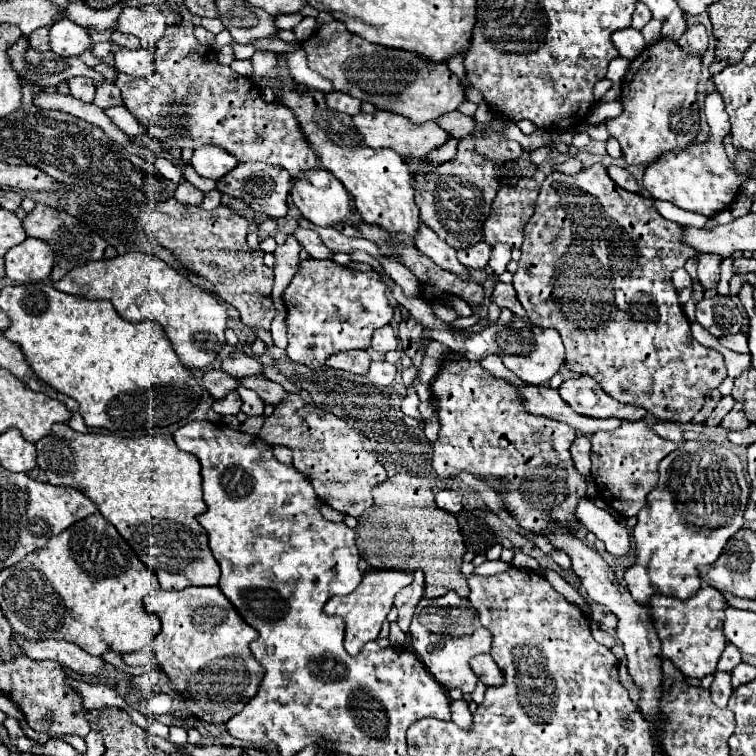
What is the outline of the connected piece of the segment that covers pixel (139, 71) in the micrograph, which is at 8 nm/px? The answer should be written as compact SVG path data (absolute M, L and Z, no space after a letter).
M119 49L115 53L115 69L131 77L149 77L153 71L153 55L149 49Z

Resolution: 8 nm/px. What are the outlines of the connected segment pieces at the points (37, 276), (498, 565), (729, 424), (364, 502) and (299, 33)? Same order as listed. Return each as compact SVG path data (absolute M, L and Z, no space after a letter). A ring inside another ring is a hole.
M27 237L5 255L7 277L17 283L33 283L47 279L53 269L53 251L41 239Z
M485 561L483 565L473 569L473 575L495 575L505 571L507 567L511 567L511 563L503 563L503 561Z
M735 403L735 407L721 421L721 427L729 429L729 431L739 431L739 429L745 429L747 425L749 425L749 421L745 417L745 411L743 411L741 403Z
M289 393L275 413L265 419L259 437L269 445L283 445L293 451L293 465L307 475L321 501L335 511L359 517L373 505L371 489L387 479L387 469L377 461L377 453L365 447L365 433L351 423L335 417L323 407L305 401L297 393ZM335 497L337 499L331 499Z
M305 17L296 27L293 28L293 32L298 40L305 41L317 31L319 26L320 25L315 21L315 18Z

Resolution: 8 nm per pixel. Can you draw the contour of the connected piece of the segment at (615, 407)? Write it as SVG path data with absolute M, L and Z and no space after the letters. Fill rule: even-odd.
M573 377L559 387L559 395L569 403L569 407L585 417L607 419L617 417L623 421L639 421L647 417L647 411L633 405L623 405L609 397L595 379Z

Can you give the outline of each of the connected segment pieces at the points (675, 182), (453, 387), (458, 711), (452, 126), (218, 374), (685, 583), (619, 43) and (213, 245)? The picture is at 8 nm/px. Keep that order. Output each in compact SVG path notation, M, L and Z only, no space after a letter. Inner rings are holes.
M711 93L705 99L705 115L710 127L709 141L691 145L685 151L665 153L661 159L651 163L643 175L643 187L651 193L653 199L669 201L683 211L701 213L713 217L729 209L735 195L741 191L741 185L749 175L737 171L723 149L723 137L729 133L729 115L725 113L719 93Z
M443 359L431 383L431 393L437 399L439 421L439 435L433 443L431 457L431 465L437 477L451 479L461 471L467 471L473 477L481 479L501 495L503 509L515 517L517 525L533 535L545 537L547 523L551 523L551 519L555 519L559 527L571 527L571 531L577 531L581 527L579 519L575 519L575 507L579 499L587 497L587 481L575 469L569 453L569 447L577 437L577 431L573 427L523 411L523 403L519 403L519 393L507 379L493 377L477 361L469 359Z
M459 699L459 701L451 701L451 721L459 727L471 727L471 711L469 711L469 705L465 699Z
M451 111L447 115L443 115L441 119L437 119L437 125L443 127L451 137L455 139L463 139L465 135L469 135L473 131L473 121L471 117L459 113L459 111Z
M207 371L207 373L203 375L203 385L205 385L205 389L213 395L213 399L221 399L221 397L225 397L229 391L233 391L233 389L239 387L237 379L229 377L229 375L223 373L223 371Z
M699 441L679 443L679 447L667 455L659 463L659 483L647 495L647 505L637 515L637 525L633 527L635 539L635 565L625 571L625 581L629 593L637 597L639 603L647 605L647 601L655 593L673 595L673 597L693 597L701 587L701 577L697 569L699 565L715 563L721 555L727 539L735 535L745 523L743 511L749 503L749 483L743 471L739 457L723 445L709 445Z
M629 27L629 29L621 29L613 33L613 43L619 51L621 57L625 59L635 59L643 49L645 49L645 41L641 31Z
M175 197L157 203L153 209L143 209L139 217L143 229L159 245L169 249L181 265L207 277L219 297L239 311L239 317L249 327L269 329L271 319L277 315L271 289L273 289L273 269L265 267L261 247L249 247L247 229L249 221L229 207L219 205L213 211L201 207L181 205Z

